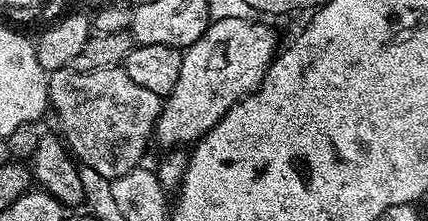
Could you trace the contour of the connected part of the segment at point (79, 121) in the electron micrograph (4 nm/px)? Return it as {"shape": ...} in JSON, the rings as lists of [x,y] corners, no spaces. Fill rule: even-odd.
{"shape":[[[121,65],[101,67],[89,72],[62,69],[54,75],[52,72],[48,80],[49,107],[57,110],[64,146],[82,168],[112,180],[142,162],[145,142],[152,131],[154,134],[163,110],[162,96],[151,93],[151,89],[135,85]]]}

